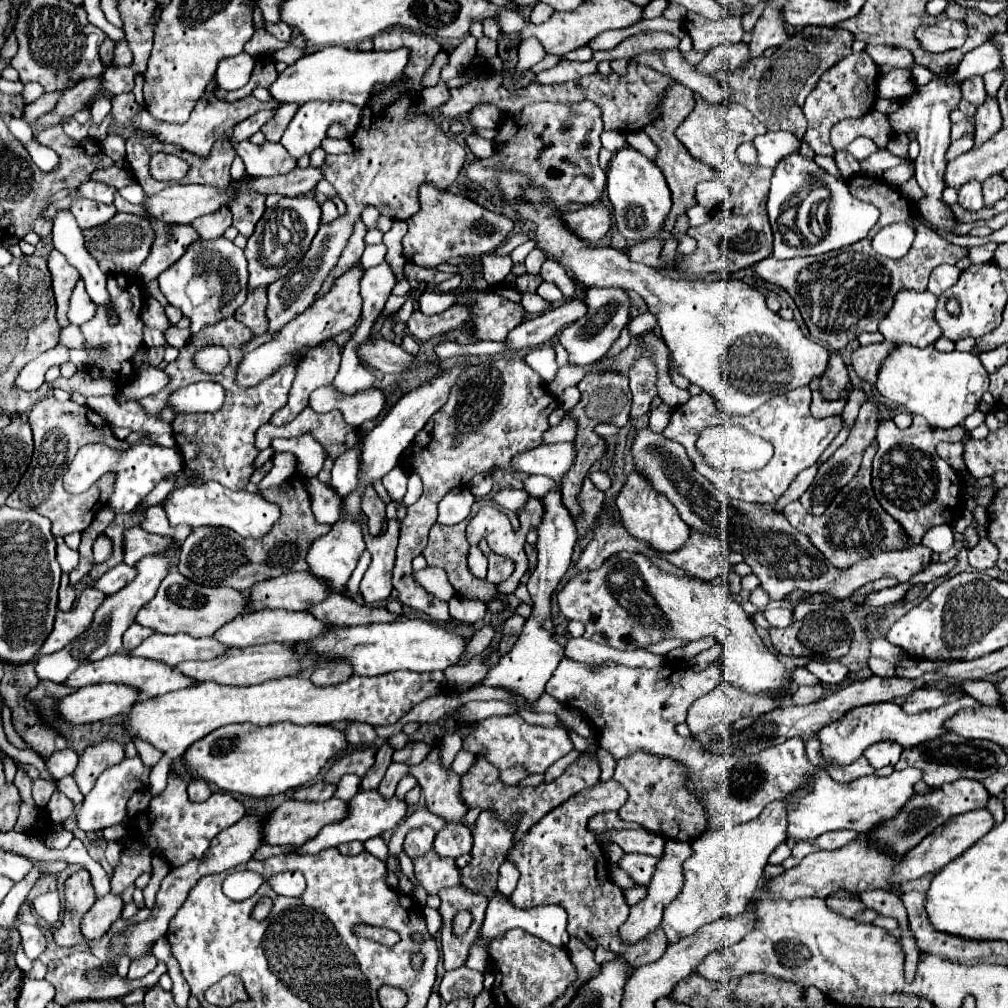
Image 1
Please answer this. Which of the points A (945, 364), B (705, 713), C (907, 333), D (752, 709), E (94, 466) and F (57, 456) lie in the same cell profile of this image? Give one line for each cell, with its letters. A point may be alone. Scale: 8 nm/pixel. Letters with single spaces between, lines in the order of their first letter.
A
B D
C
E
F

